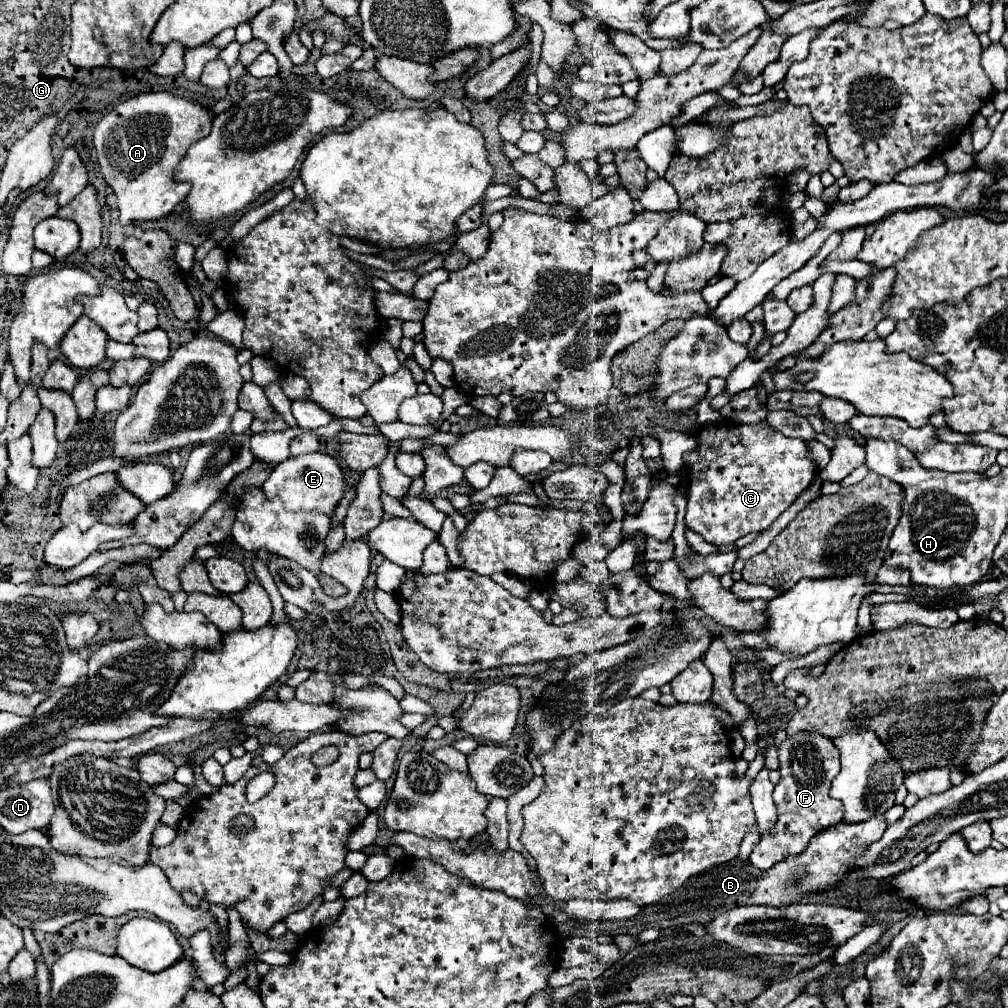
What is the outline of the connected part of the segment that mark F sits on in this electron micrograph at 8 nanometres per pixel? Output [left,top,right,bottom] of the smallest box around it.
[748,732,844,870]

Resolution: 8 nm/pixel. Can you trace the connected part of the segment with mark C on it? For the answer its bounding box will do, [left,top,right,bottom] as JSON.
[684,418,818,546]

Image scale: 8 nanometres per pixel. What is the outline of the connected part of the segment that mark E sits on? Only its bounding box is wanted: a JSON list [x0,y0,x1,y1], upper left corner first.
[262,452,348,514]

